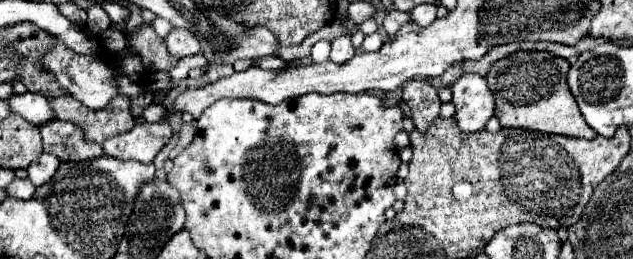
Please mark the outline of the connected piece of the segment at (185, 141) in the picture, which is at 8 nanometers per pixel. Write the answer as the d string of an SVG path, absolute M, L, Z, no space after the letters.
M195 121L191 123L183 123L181 125L181 131L179 131L179 141L175 145L175 153L169 153L169 159L175 159L175 155L179 155L191 141L193 141L193 135L195 135Z

